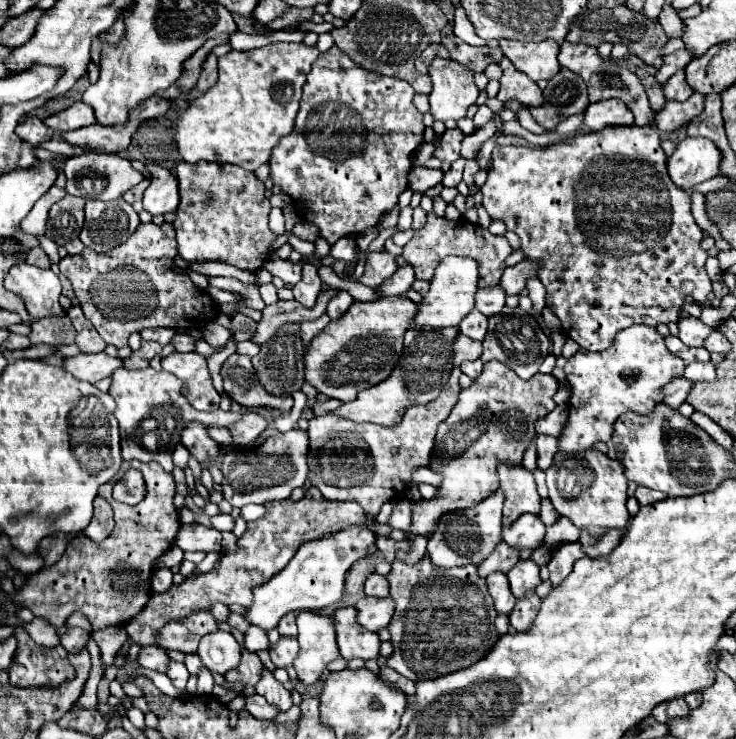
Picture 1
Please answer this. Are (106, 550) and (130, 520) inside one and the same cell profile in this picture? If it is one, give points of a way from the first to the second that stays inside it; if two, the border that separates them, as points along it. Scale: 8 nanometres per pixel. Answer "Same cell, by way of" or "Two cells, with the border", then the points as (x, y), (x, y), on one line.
Same cell, by way of (123, 539)

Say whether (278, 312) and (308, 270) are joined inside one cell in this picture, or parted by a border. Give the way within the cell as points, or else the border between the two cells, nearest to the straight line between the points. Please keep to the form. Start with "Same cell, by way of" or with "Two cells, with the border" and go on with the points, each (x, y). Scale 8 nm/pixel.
Two cells, with the border (295, 300), (305, 307), (313, 308), (325, 287)

